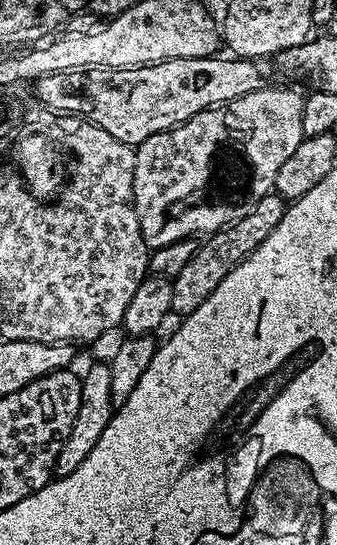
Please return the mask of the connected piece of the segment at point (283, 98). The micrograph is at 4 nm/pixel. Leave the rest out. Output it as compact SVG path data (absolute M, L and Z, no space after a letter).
M256 89L251 95L199 111L191 119L162 133L151 135L135 149L133 206L139 219L139 231L150 250L188 237L217 233L243 219L263 199L274 192L279 167L291 159L295 147L305 140L303 107L305 97L293 89Z

